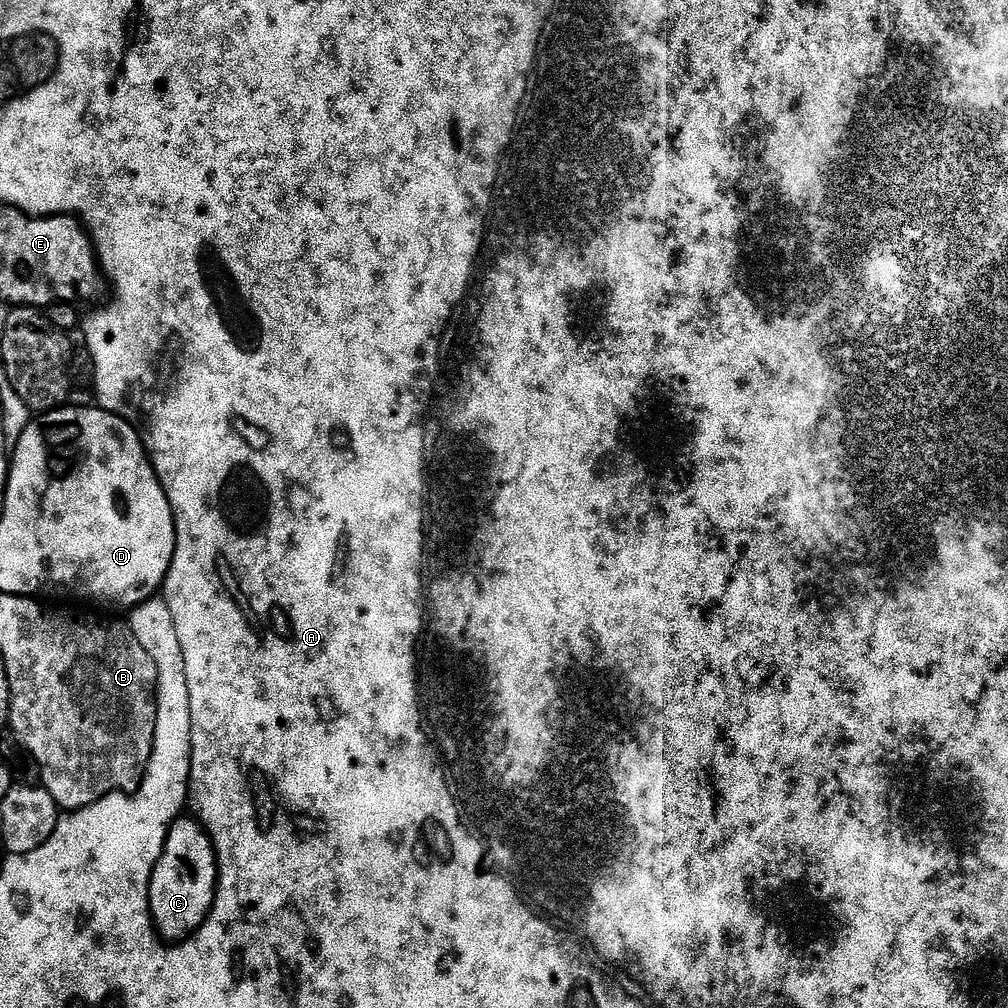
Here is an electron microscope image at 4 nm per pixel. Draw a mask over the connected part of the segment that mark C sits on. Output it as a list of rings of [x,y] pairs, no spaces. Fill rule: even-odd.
[[[183,818],[177,819],[176,825],[169,830],[158,854],[166,854],[166,851],[170,862],[174,864],[162,864],[162,858],[159,855],[155,857],[154,867],[160,876],[156,876],[156,880],[147,880],[146,883],[148,915],[161,937],[172,936],[175,932],[191,934],[203,924],[212,906],[216,887],[216,854],[208,844],[204,844],[204,836],[200,836],[200,831],[188,828]]]

